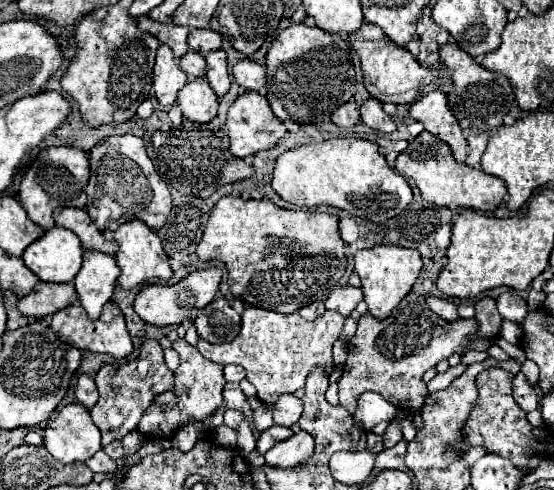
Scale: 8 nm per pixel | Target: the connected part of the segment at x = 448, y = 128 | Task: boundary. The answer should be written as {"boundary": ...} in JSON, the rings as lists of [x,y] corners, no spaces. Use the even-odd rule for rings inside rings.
{"boundary":[[[433,90],[419,98],[411,106],[411,116],[419,122],[423,122],[425,130],[439,136],[443,142],[447,142],[453,150],[453,156],[457,162],[465,162],[467,158],[467,138],[463,136],[463,130],[459,128],[459,122],[455,120],[447,94],[441,90]]]}

